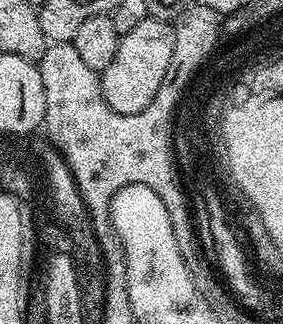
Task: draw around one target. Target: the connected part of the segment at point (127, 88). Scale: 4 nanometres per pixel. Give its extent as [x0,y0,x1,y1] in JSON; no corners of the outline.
[100,17,173,115]

